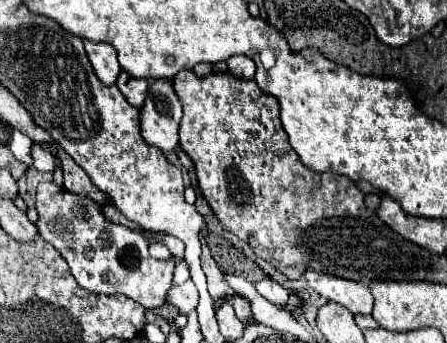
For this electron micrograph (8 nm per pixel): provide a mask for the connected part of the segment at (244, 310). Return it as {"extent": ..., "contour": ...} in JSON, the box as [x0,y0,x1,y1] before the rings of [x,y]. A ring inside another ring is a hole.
{"extent":[214,296,252,322],"contour":[[[228,296],[228,298],[224,298],[224,300],[220,300],[220,302],[216,302],[214,304],[214,308],[218,310],[222,304],[232,304],[234,306],[234,310],[236,310],[236,316],[244,322],[244,320],[248,320],[248,316],[252,316],[252,312],[250,312],[250,300],[248,298],[244,298],[244,296]]]}

